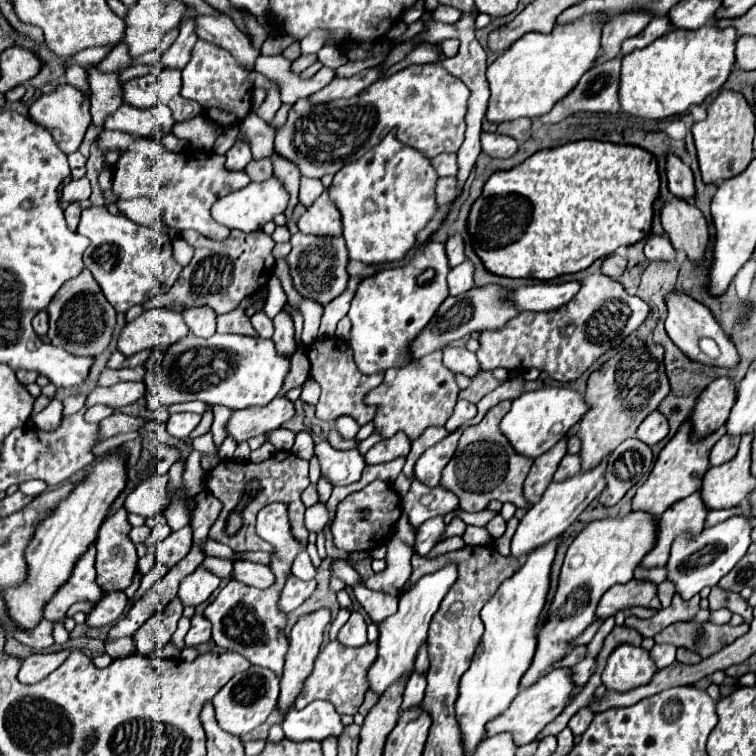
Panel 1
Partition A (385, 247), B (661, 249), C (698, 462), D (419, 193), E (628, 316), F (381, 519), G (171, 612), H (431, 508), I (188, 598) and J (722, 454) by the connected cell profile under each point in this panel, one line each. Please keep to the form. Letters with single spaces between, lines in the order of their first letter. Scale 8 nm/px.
A D
B
C
E
F
G
H
I
J

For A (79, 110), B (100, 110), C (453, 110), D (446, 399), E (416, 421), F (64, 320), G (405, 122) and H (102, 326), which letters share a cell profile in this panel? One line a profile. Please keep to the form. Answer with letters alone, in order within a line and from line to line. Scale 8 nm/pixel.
A
B
C G
D E
F H

